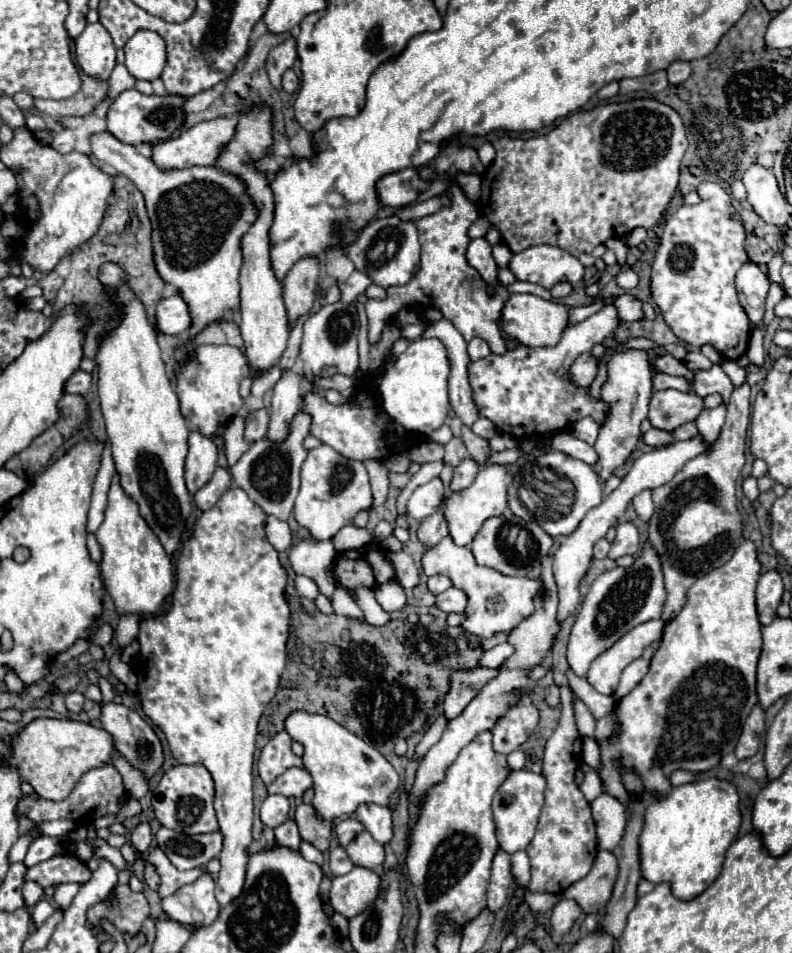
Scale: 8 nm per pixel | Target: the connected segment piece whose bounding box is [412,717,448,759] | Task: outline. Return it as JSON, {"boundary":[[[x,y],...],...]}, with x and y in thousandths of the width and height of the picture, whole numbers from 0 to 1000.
{"boundary":[[[553,752],[540,765],[538,765],[538,769],[535,769],[535,773],[533,773],[532,778],[524,785],[524,789],[520,795],[530,796],[540,790],[540,786],[545,784],[545,782],[551,782],[553,778],[556,778],[556,773],[558,773],[558,767],[561,767],[561,763],[563,763],[563,754],[561,752]]]}

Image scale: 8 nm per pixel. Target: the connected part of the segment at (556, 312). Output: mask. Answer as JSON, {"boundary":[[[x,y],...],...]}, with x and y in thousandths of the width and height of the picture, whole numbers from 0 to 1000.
{"boundary":[[[644,310],[641,316],[636,318],[634,324],[634,347],[639,354],[652,356],[654,360],[664,362],[664,364],[689,364],[689,362],[702,362],[710,347],[717,341],[717,322],[715,320],[705,320],[699,316],[687,316],[677,310]]]}

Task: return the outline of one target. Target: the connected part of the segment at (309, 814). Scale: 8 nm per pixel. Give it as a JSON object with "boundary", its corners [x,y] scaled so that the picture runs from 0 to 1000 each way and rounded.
{"boundary":[[[386,843],[376,845],[376,849],[371,853],[371,861],[376,864],[376,872],[379,872],[379,878],[384,882],[396,887],[407,895],[414,893],[419,866],[417,864],[407,864],[407,859],[402,859],[396,855],[396,847],[391,847]]]}

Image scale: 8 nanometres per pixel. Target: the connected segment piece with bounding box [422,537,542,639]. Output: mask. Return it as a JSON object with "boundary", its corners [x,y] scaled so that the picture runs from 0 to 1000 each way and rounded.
{"boundary":[[[561,563],[548,574],[535,574],[533,597],[540,605],[563,603],[571,614],[591,624],[591,635],[586,641],[586,654],[581,656],[588,664],[606,671],[624,668],[626,664],[644,664],[659,650],[674,643],[674,629],[684,618],[682,608],[669,605],[644,605],[634,603],[619,595],[606,595],[598,589],[598,582],[591,574],[573,572],[571,563]]]}

